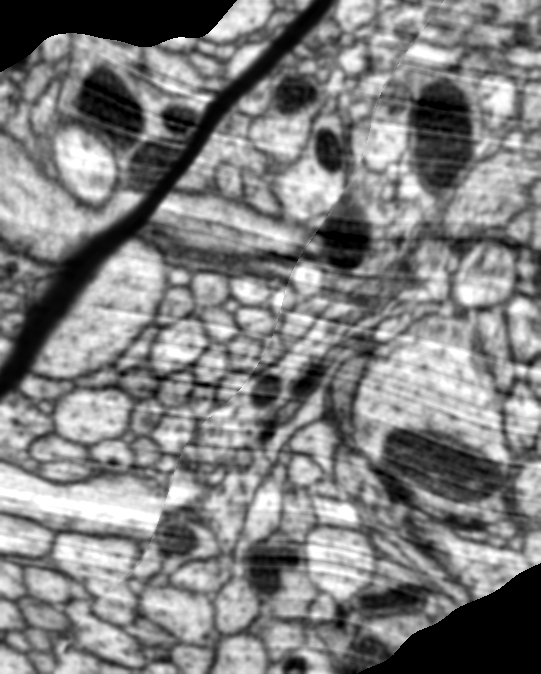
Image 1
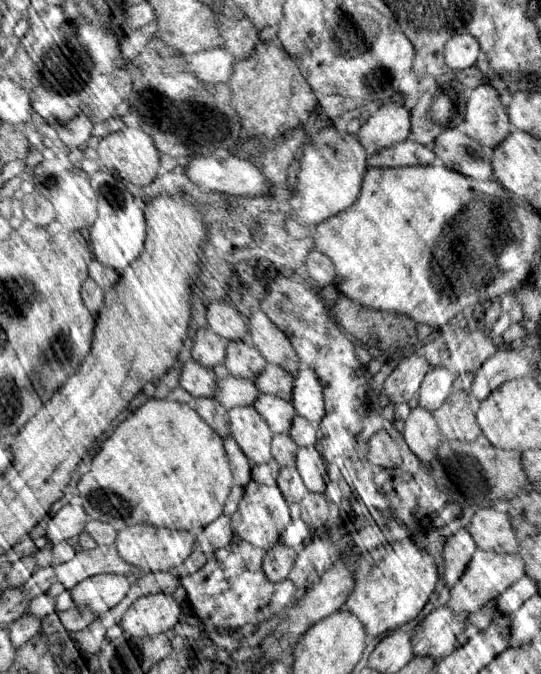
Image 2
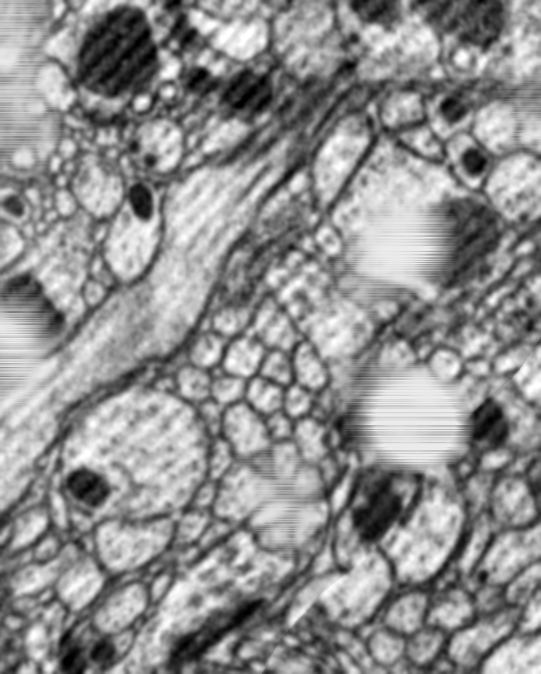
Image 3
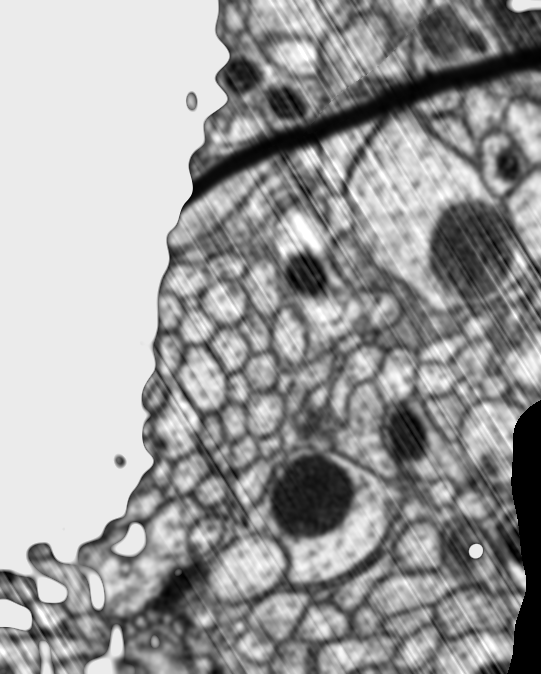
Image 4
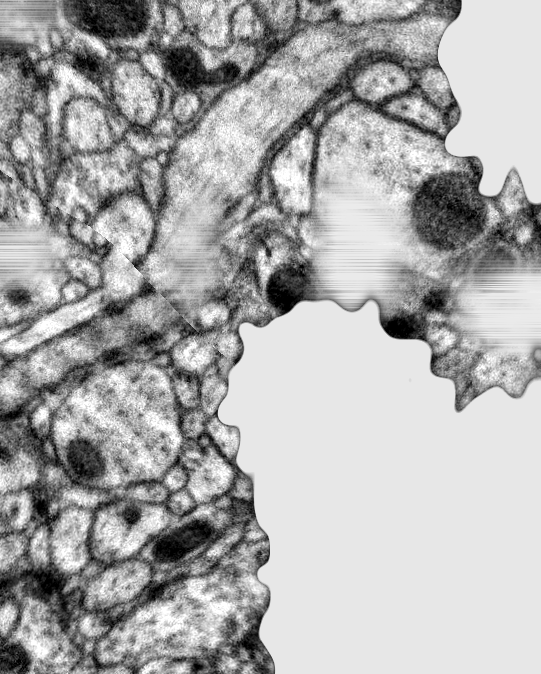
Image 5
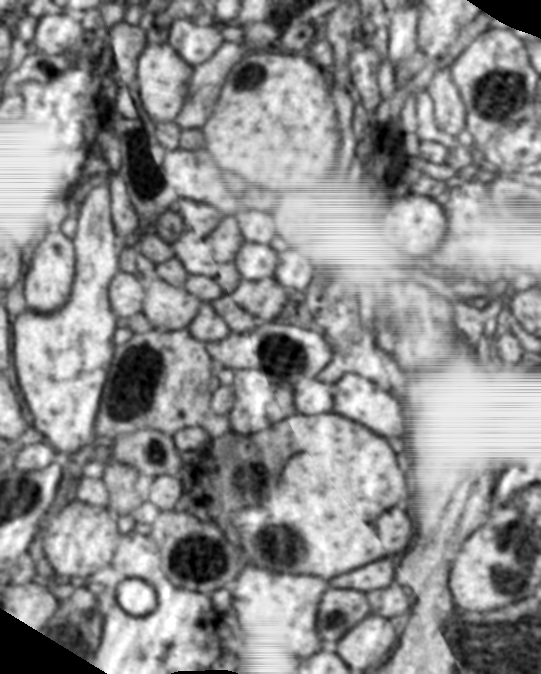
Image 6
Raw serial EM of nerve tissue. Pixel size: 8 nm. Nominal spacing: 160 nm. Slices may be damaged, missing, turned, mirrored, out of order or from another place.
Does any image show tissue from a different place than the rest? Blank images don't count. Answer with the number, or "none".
none

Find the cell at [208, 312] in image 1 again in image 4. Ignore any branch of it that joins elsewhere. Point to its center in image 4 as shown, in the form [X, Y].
[196, 328]

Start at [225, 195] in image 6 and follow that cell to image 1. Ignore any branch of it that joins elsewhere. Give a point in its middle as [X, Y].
[88, 416]

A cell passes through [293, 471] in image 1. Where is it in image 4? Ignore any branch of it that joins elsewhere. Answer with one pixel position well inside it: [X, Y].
[433, 380]

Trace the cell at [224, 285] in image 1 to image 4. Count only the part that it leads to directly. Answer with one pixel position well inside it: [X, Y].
[168, 308]

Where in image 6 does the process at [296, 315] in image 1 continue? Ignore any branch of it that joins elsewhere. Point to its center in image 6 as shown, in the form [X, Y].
[266, 299]

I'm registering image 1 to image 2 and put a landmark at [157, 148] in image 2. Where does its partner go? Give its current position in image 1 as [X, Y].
[411, 142]

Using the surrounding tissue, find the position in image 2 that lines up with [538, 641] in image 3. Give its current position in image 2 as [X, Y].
[523, 658]

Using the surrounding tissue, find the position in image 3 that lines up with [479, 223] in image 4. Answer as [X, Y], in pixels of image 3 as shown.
[456, 221]

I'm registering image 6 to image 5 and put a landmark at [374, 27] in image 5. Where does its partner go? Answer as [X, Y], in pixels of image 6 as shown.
[448, 557]

